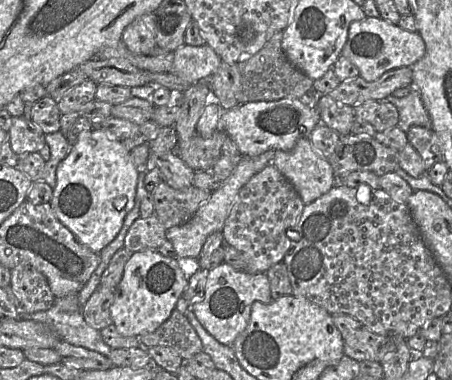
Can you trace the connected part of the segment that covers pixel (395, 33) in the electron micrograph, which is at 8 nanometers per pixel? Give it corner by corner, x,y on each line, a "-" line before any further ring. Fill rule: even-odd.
367,17
350,24
348,38
341,55
348,58
366,81
375,81
383,74
400,67
412,67
426,53
424,40
418,32
409,32
381,17

